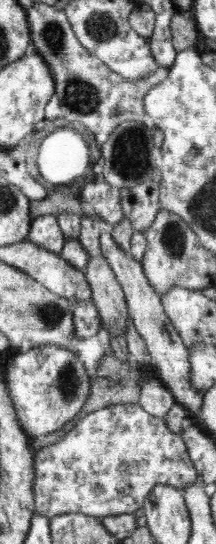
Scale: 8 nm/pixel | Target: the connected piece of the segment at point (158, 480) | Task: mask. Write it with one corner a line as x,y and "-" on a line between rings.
139,403
113,404
96,409
69,428
61,439
34,454
35,511
45,517
65,512
81,512
101,518
134,513
144,507
144,499
155,484
171,484
183,491
199,479
183,438
171,431
163,418
147,413

